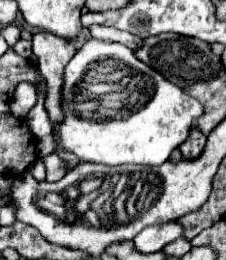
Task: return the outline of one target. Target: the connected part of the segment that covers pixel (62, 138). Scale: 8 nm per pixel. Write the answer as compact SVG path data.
M89 39L65 65L61 111L63 119L53 127L55 149L73 153L79 161L89 163L161 165L185 141L203 107L155 69L141 63L129 47Z

